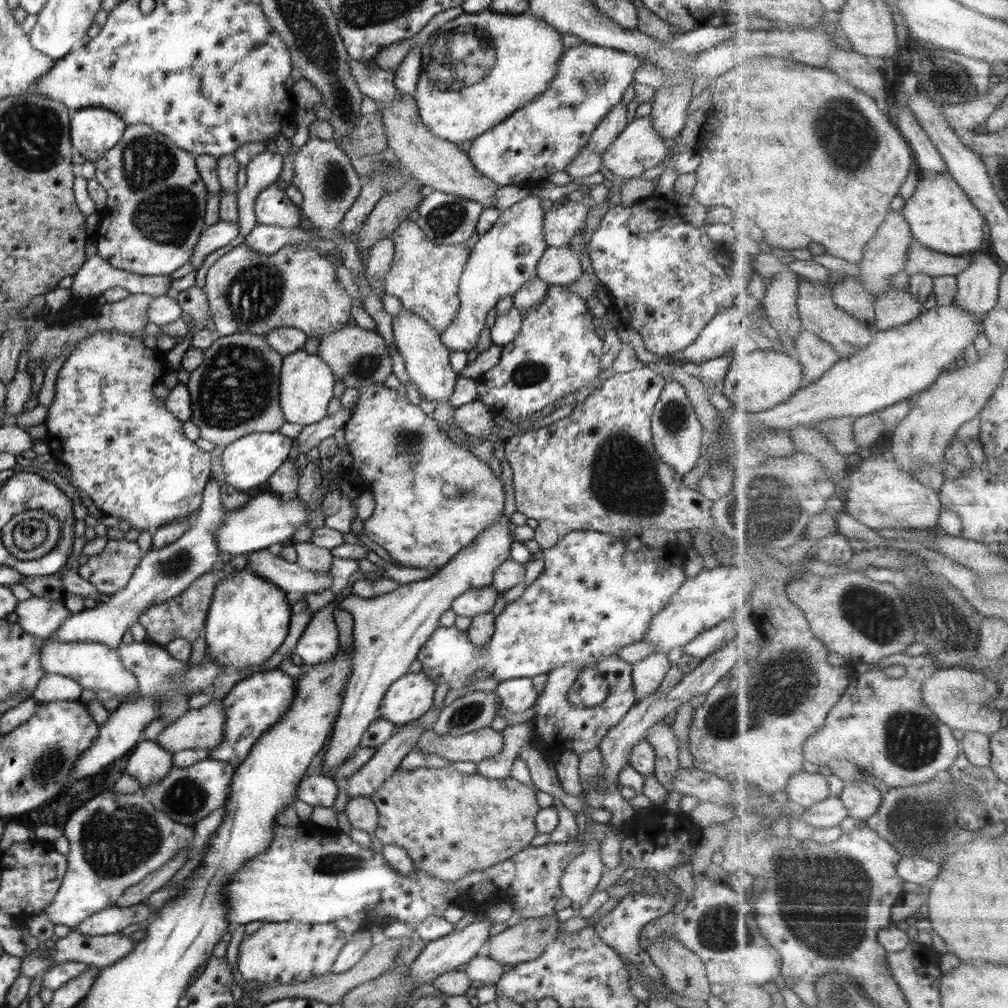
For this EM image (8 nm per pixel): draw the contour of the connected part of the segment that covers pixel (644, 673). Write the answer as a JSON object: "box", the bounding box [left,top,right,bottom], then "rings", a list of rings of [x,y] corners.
{"box":[631,653,672,700],"rings":[[[654,653],[631,666],[631,680],[636,700],[655,694],[672,664],[667,655]]]}

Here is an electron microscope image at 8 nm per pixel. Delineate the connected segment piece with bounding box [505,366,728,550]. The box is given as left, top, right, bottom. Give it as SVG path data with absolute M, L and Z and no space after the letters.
M646 366L638 367L624 374L614 375L602 380L601 386L590 393L584 402L578 403L569 416L552 422L550 425L532 429L521 435L514 435L506 441L506 460L508 460L513 470L515 505L518 512L522 512L527 518L534 518L534 520L538 521L538 527L535 529L533 539L538 542L541 550L556 545L565 534L577 530L594 530L604 534L611 534L615 537L630 536L630 532L635 532L634 536L639 536L642 529L649 529L654 525L662 529L674 530L674 532L687 530L690 531L690 534L712 534L716 533L716 531L720 531L720 533L728 531L728 526L723 522L724 511L719 509L709 498L696 490L686 487L682 481L676 480L673 468L660 459L653 445L651 416L660 398L660 393L662 393L662 387L668 382L664 376Z

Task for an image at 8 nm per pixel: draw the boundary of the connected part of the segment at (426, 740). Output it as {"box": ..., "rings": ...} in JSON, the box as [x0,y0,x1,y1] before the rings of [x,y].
{"box":[418,727,504,762],"rings":[[[485,727],[472,733],[452,736],[452,734],[434,734],[426,730],[418,738],[420,750],[426,754],[436,754],[452,762],[482,762],[484,758],[498,756],[502,752],[504,741],[502,733]]]}

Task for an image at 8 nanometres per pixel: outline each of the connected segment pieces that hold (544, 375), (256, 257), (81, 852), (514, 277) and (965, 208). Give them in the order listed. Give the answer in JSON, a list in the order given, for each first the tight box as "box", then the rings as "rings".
[{"box":[476,285,605,420],"rings":[[[551,285],[546,296],[541,304],[524,312],[520,334],[514,342],[502,346],[499,363],[476,379],[477,398],[510,420],[529,418],[548,404],[555,404],[567,394],[574,394],[588,386],[594,379],[600,380],[600,358],[605,351],[602,351],[604,340],[595,332],[598,322],[590,314],[586,300],[570,292],[567,286]]]},{"box":[204,244,353,338],"rings":[[[244,244],[236,246],[228,253],[221,251],[209,261],[205,270],[204,290],[207,295],[209,308],[211,309],[211,318],[214,322],[214,332],[220,337],[238,333],[254,333],[260,336],[266,336],[266,333],[268,333],[268,330],[270,329],[277,329],[278,327],[294,327],[298,328],[298,330],[302,330],[302,332],[306,332],[307,338],[316,338],[316,336],[321,337],[322,335],[334,332],[335,330],[340,330],[341,328],[344,328],[344,326],[353,322],[351,317],[352,300],[346,292],[346,289],[344,289],[344,285],[339,282],[336,274],[337,269],[332,261],[314,250],[304,250],[300,246],[296,247],[294,245],[289,245],[283,247],[274,254],[256,253],[249,250]]]},{"box":[45,790,195,929],"rings":[[[140,790],[134,796],[130,794],[119,794],[112,792],[102,792],[98,794],[96,798],[88,800],[87,802],[74,802],[76,806],[70,810],[70,817],[66,822],[62,832],[66,835],[69,841],[70,851],[66,855],[68,859],[68,868],[65,872],[64,878],[62,879],[61,885],[55,894],[54,900],[45,908],[46,914],[48,914],[48,920],[55,925],[64,925],[73,929],[74,927],[80,925],[80,922],[83,922],[84,919],[88,916],[98,912],[99,910],[104,910],[110,907],[118,907],[118,900],[124,894],[127,888],[138,884],[146,875],[162,868],[162,865],[165,865],[170,859],[174,858],[174,855],[178,854],[178,851],[188,845],[188,841],[192,842],[194,839],[194,830],[195,828],[192,825],[182,824],[182,822],[174,822],[170,816],[166,816],[162,810],[156,810],[148,799],[145,798],[143,790]]]},{"box":[440,194,549,353],"rings":[[[530,194],[502,211],[493,228],[481,236],[470,251],[458,285],[458,313],[440,336],[448,350],[460,353],[474,349],[482,328],[486,326],[487,313],[501,298],[512,297],[520,287],[537,277],[537,262],[549,248],[543,232],[545,211],[540,206],[541,201],[538,196]]]},{"box":[902,171,989,257],"rings":[[[950,171],[946,174],[925,173],[919,181],[916,192],[902,211],[912,224],[915,239],[943,254],[956,257],[976,254],[986,242],[986,224],[989,222],[966,190]]]}]

